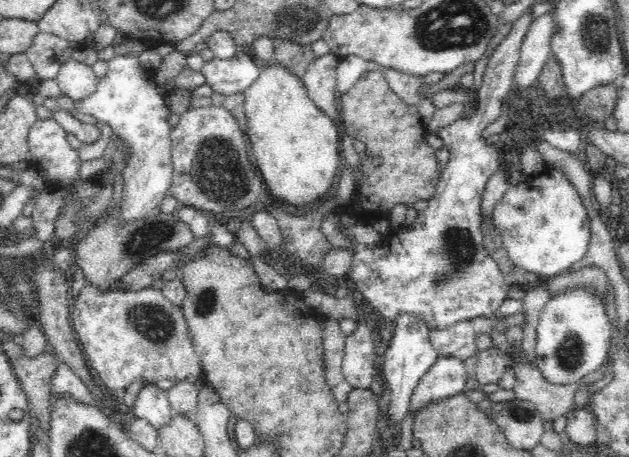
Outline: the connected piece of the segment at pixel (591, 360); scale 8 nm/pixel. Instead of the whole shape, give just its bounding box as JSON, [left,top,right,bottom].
[535,288,612,385]

